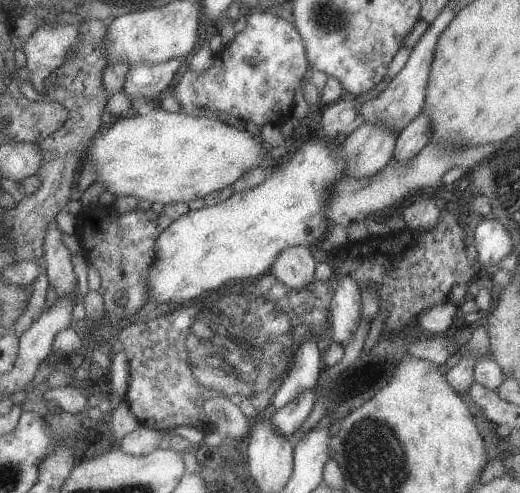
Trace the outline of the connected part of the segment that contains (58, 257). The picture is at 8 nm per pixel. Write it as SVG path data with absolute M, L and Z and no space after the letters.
M55 218L46 223L46 231L42 239L42 261L46 267L48 284L54 289L56 295L64 297L70 293L77 293L77 281L70 254L62 242L62 234Z

